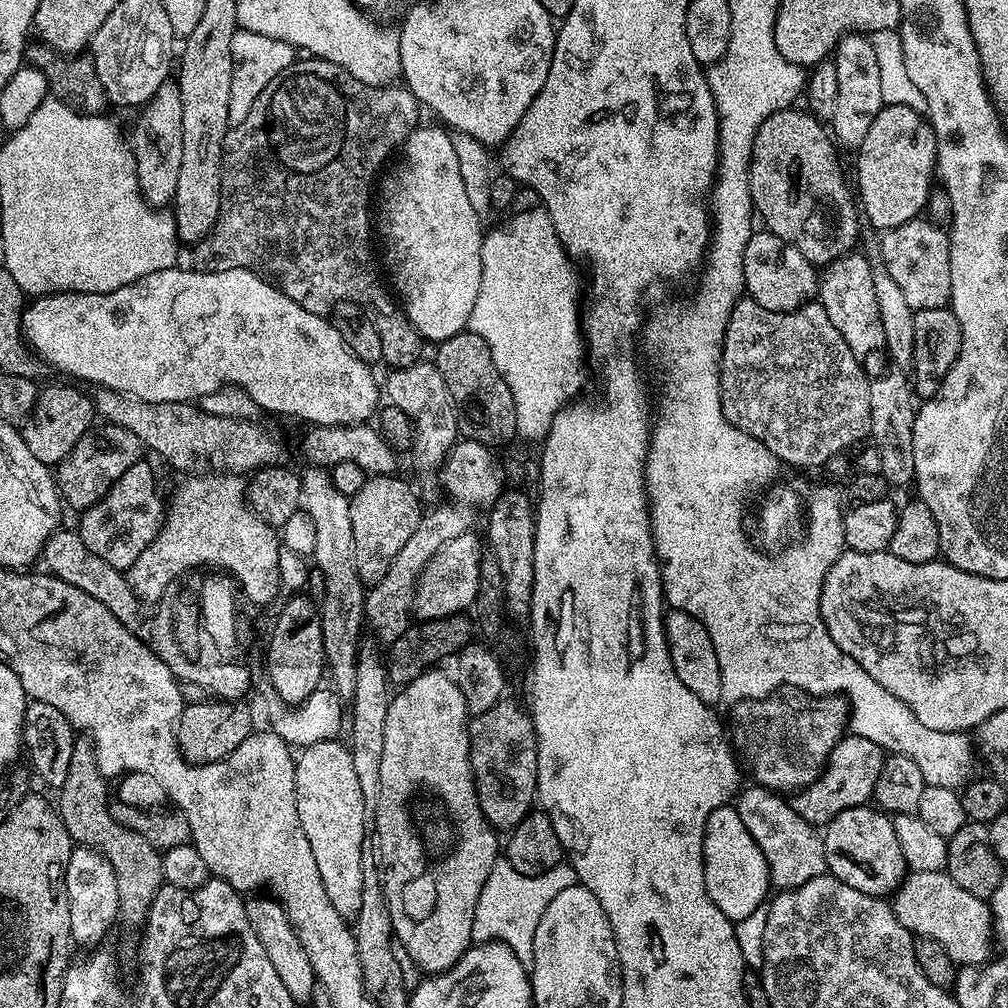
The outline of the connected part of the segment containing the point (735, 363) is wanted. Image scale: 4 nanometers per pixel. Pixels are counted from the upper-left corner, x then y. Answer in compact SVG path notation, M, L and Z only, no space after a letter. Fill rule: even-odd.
M742 298L730 314L730 322L726 326L724 345L720 355L720 401L722 402L722 410L733 426L740 428L754 438L758 438L758 442L762 442L762 446L766 446L766 450L774 453L781 465L793 464L796 468L823 469L830 462L830 458L841 455L845 450L848 450L844 448L858 443L863 436L865 439L869 435L869 377L864 376L860 364L861 361L850 350L846 338L842 338L842 334L838 334L838 330L834 326L834 322L830 322L830 314L826 314L826 310L818 302L803 304L801 308L796 308L793 312L775 312L758 306L758 302L754 302L750 298Z

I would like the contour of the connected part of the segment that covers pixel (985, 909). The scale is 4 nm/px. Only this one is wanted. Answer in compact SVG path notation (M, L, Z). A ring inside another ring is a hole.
M909 871L895 890L890 903L898 922L909 928L913 937L938 942L938 946L942 946L942 950L946 950L946 954L950 954L958 966L983 966L993 955L992 909L981 897L970 894L970 890L962 890L962 886L958 886L958 882L954 882L947 871Z

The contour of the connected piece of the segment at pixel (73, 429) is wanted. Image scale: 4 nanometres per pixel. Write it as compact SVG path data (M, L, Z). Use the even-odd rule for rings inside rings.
M71 383L52 384L49 388L39 389L36 405L22 425L22 435L30 454L38 462L49 466L59 466L78 446L78 442L94 427L94 400L91 395L79 392ZM93 420L93 421L92 421Z

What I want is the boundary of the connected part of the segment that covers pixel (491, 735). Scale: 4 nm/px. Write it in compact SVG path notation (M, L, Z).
M501 698L497 704L490 706L482 714L472 716L468 726L470 738L470 762L472 763L472 776L476 780L476 793L478 802L484 816L497 830L511 830L518 827L522 818L526 818L533 811L536 800L536 727L532 721L529 709L515 704L509 698Z

